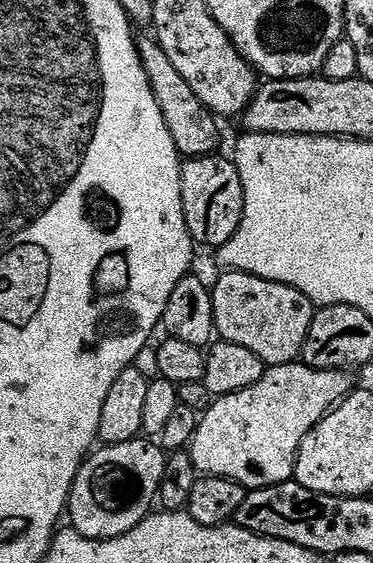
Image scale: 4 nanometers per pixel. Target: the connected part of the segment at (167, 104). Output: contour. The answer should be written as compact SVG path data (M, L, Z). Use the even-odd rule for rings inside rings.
M138 38L137 54L141 57L141 64L149 78L151 89L159 101L161 111L165 114L168 132L171 133L178 152L187 153L185 151L190 147L201 147L197 149L216 148L213 146L219 141L218 116L206 110L203 102L195 97L195 93L188 87L187 81L183 81L179 69L175 69L175 65L171 65L171 57L167 57L167 53L163 53L156 38Z

